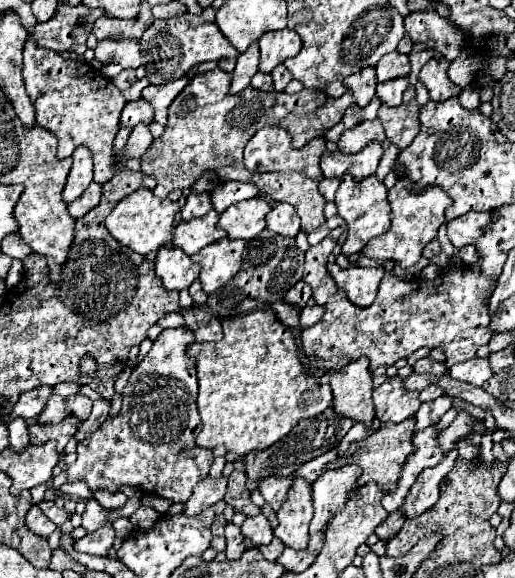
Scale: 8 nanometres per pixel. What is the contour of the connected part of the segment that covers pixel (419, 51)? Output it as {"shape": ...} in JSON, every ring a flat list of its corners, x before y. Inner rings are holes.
{"shape":[[415,43,409,53,411,71,408,75,409,86,415,87,421,68,434,56,434,50,423,43]]}

